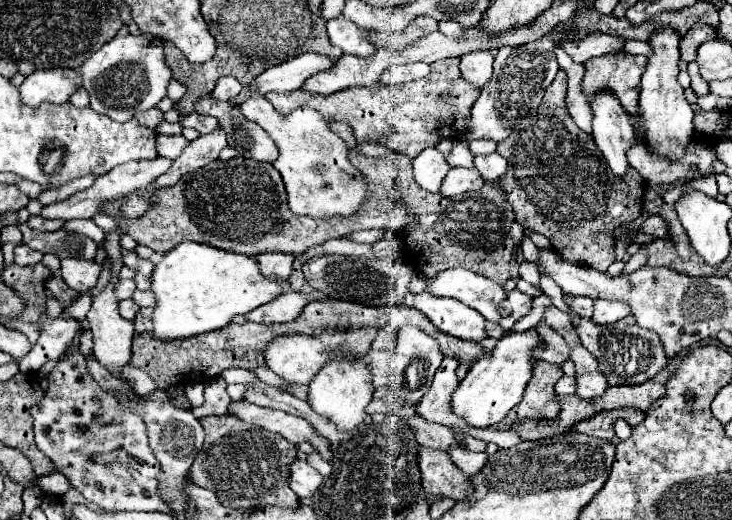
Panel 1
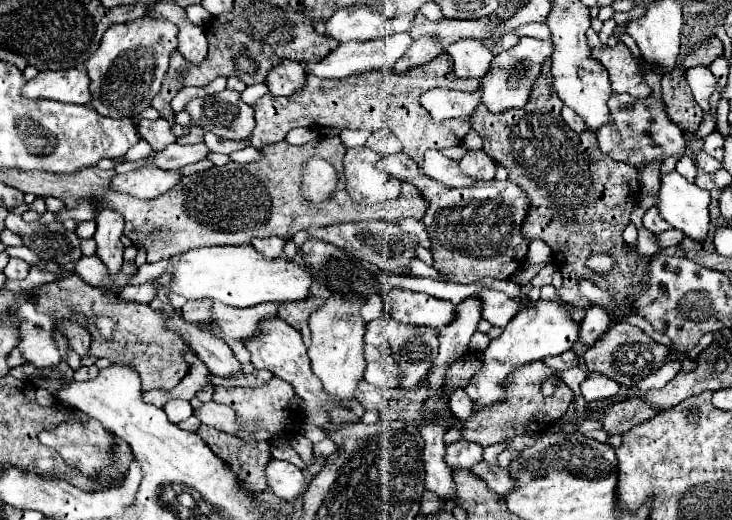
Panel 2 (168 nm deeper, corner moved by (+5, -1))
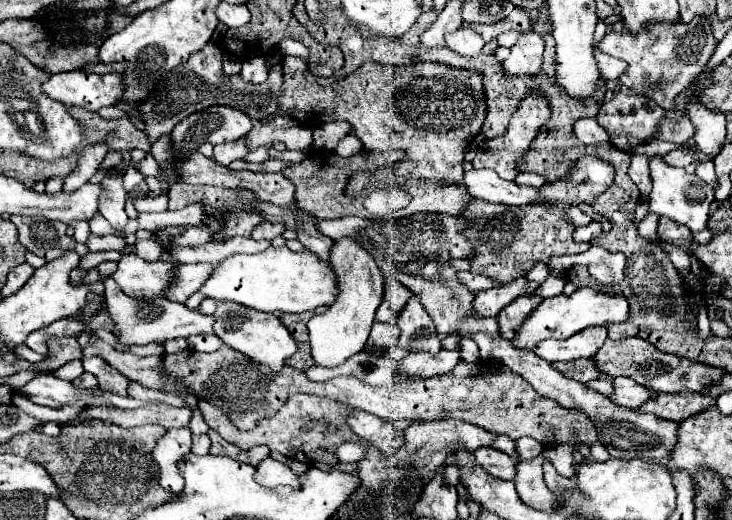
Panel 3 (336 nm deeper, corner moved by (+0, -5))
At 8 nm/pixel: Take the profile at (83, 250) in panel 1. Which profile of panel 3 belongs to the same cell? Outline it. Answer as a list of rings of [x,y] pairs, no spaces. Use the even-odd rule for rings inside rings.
[[[10,216],[10,220],[18,228],[20,244],[48,262],[76,248],[76,240],[66,234],[68,226],[62,222],[48,222],[40,216]]]

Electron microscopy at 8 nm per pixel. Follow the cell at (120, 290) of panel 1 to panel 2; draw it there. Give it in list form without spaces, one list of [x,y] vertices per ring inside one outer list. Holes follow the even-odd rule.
[[[159,260],[159,262],[155,262],[155,264],[147,262],[147,264],[143,264],[143,266],[139,268],[139,274],[137,274],[135,282],[131,282],[131,284],[141,284],[141,282],[147,282],[147,280],[151,280],[151,278],[157,278],[157,276],[163,274],[171,264],[173,264],[173,260]]]

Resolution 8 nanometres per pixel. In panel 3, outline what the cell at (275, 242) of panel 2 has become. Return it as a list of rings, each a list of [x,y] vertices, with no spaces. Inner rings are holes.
[[[262,222],[262,224],[258,226],[258,230],[252,232],[252,238],[254,238],[254,240],[274,240],[276,236],[282,236],[284,230],[286,230],[286,228],[280,226],[280,222],[278,222],[278,224]]]

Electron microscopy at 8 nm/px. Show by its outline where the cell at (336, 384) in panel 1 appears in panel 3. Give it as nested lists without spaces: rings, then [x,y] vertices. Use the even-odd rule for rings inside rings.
[[[344,238],[344,242],[334,242],[328,262],[336,274],[336,302],[326,312],[312,316],[308,322],[308,330],[314,362],[332,368],[344,364],[350,356],[364,350],[374,314],[382,304],[384,278],[370,254],[364,252],[364,248],[356,246],[356,242],[348,242],[348,238]]]

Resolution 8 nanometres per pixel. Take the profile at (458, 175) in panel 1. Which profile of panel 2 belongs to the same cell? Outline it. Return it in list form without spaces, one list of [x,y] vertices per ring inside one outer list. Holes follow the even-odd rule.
[[[469,150],[463,160],[461,160],[461,170],[467,176],[479,178],[479,180],[493,180],[495,172],[497,172],[497,162],[487,156],[485,150]]]

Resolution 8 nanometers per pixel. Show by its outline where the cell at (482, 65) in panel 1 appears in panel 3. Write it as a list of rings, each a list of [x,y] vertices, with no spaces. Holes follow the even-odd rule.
[[[456,30],[452,34],[448,34],[446,38],[446,46],[460,54],[460,56],[478,56],[482,52],[482,46],[484,46],[484,40],[480,34],[476,34],[474,30]]]

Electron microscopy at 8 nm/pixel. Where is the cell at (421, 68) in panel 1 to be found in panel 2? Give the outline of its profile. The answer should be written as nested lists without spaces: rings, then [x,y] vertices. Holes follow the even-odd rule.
[[[421,36],[413,42],[413,46],[397,60],[395,64],[395,72],[397,74],[403,74],[405,70],[409,68],[415,68],[415,66],[423,66],[427,64],[429,60],[433,60],[437,54],[443,52],[443,46],[441,46],[441,40],[437,36]]]

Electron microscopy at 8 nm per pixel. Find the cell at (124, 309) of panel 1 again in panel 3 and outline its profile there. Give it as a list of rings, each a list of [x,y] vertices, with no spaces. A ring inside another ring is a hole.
[[[184,264],[174,270],[174,278],[170,280],[164,298],[172,302],[184,304],[188,296],[192,296],[212,272],[212,264]]]

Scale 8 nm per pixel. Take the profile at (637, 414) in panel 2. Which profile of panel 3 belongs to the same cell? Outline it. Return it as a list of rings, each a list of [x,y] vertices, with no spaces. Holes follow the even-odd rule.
[[[664,392],[664,394],[654,394],[650,402],[644,402],[636,410],[656,414],[658,418],[666,418],[670,422],[682,422],[684,418],[698,414],[700,410],[706,410],[708,406],[714,404],[716,400],[704,398],[702,394],[694,394],[694,392],[680,392],[680,394]]]

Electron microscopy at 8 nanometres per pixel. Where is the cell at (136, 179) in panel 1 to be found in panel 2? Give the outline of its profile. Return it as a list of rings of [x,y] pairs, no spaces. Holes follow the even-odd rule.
[[[199,142],[199,144],[193,144],[193,146],[171,144],[163,152],[157,152],[155,158],[151,158],[149,166],[163,168],[163,170],[177,170],[181,166],[187,166],[187,164],[193,164],[193,162],[207,158],[209,152],[211,150],[205,146],[205,142]]]

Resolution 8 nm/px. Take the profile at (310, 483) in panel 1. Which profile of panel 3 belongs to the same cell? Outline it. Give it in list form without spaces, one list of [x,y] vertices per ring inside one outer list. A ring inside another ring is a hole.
[[[266,458],[256,468],[256,482],[266,488],[278,488],[278,486],[290,486],[294,490],[300,488],[298,476],[282,462],[276,462],[272,458]]]

